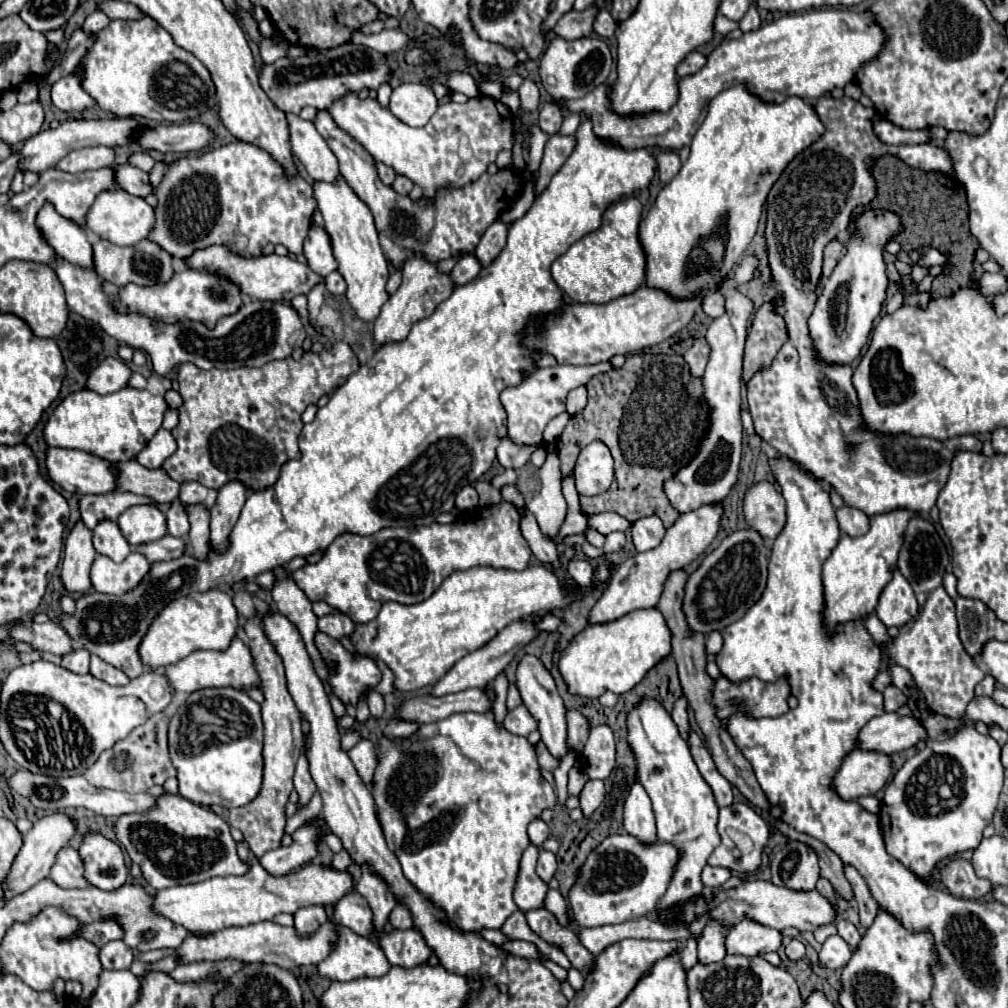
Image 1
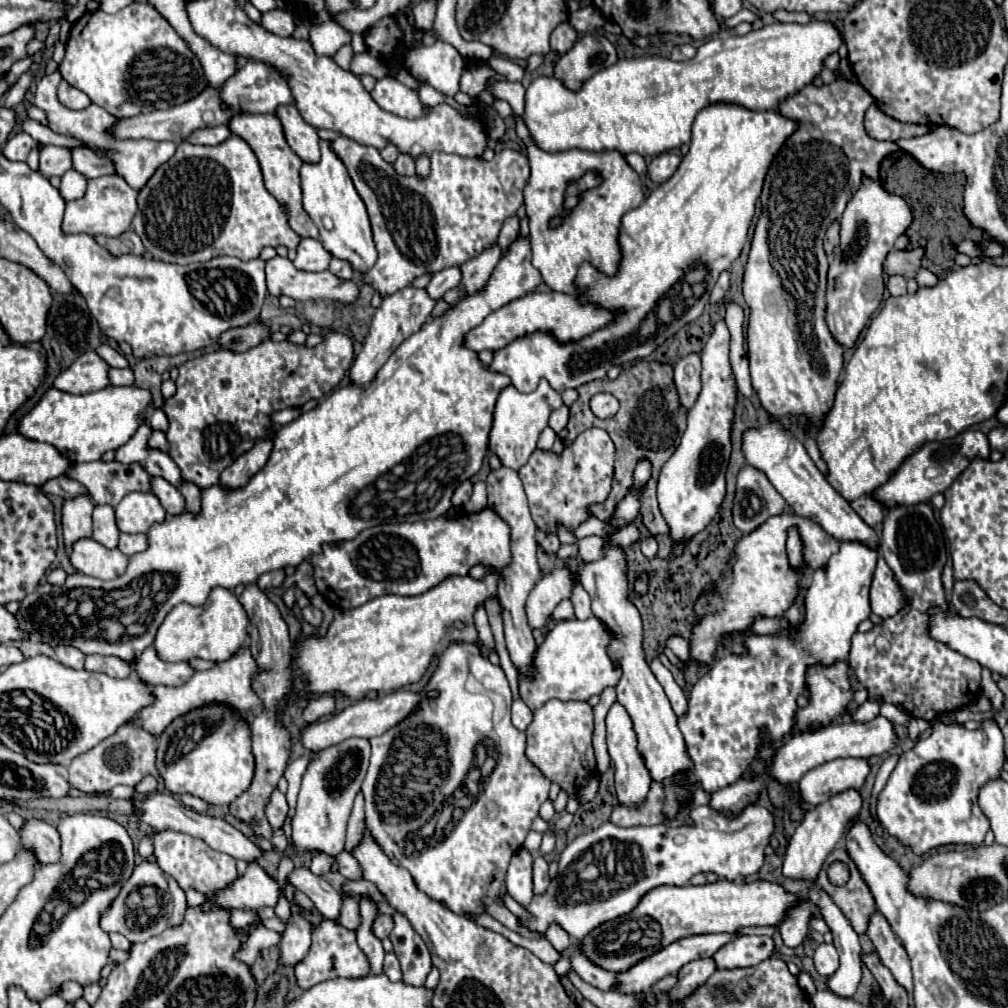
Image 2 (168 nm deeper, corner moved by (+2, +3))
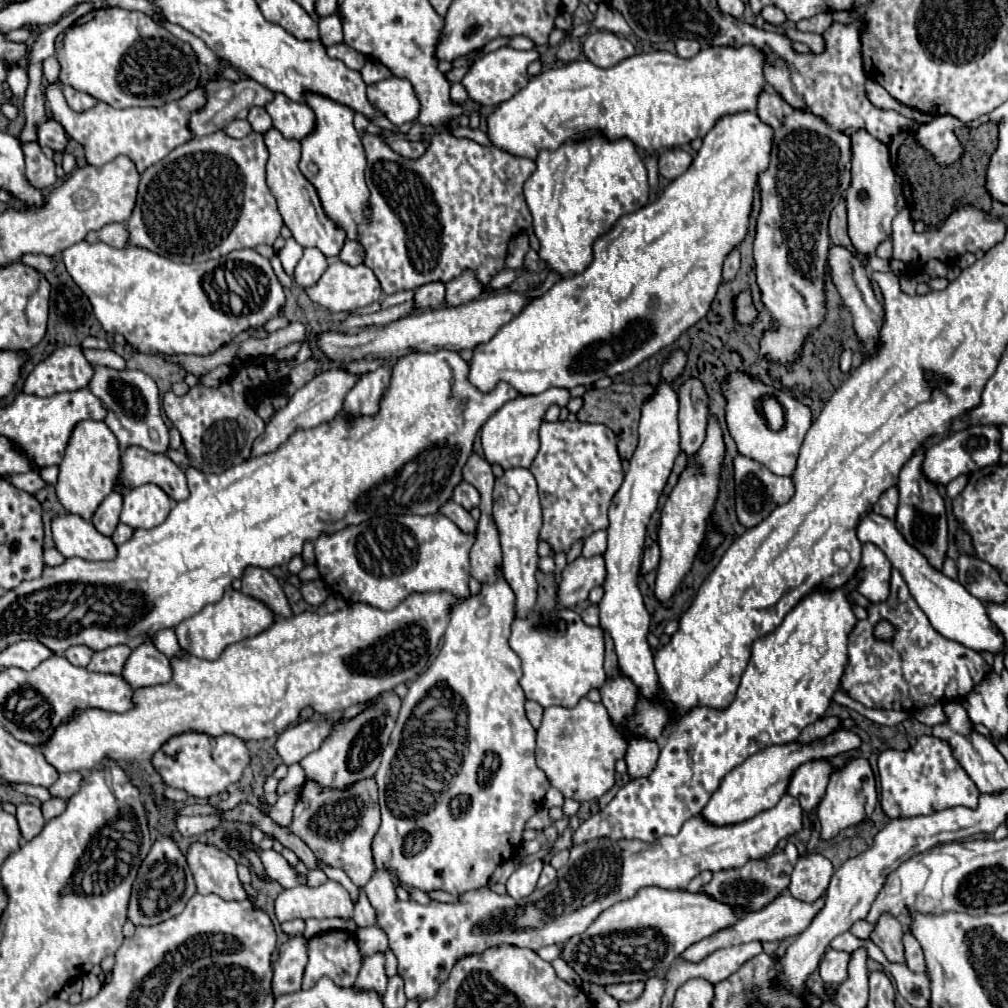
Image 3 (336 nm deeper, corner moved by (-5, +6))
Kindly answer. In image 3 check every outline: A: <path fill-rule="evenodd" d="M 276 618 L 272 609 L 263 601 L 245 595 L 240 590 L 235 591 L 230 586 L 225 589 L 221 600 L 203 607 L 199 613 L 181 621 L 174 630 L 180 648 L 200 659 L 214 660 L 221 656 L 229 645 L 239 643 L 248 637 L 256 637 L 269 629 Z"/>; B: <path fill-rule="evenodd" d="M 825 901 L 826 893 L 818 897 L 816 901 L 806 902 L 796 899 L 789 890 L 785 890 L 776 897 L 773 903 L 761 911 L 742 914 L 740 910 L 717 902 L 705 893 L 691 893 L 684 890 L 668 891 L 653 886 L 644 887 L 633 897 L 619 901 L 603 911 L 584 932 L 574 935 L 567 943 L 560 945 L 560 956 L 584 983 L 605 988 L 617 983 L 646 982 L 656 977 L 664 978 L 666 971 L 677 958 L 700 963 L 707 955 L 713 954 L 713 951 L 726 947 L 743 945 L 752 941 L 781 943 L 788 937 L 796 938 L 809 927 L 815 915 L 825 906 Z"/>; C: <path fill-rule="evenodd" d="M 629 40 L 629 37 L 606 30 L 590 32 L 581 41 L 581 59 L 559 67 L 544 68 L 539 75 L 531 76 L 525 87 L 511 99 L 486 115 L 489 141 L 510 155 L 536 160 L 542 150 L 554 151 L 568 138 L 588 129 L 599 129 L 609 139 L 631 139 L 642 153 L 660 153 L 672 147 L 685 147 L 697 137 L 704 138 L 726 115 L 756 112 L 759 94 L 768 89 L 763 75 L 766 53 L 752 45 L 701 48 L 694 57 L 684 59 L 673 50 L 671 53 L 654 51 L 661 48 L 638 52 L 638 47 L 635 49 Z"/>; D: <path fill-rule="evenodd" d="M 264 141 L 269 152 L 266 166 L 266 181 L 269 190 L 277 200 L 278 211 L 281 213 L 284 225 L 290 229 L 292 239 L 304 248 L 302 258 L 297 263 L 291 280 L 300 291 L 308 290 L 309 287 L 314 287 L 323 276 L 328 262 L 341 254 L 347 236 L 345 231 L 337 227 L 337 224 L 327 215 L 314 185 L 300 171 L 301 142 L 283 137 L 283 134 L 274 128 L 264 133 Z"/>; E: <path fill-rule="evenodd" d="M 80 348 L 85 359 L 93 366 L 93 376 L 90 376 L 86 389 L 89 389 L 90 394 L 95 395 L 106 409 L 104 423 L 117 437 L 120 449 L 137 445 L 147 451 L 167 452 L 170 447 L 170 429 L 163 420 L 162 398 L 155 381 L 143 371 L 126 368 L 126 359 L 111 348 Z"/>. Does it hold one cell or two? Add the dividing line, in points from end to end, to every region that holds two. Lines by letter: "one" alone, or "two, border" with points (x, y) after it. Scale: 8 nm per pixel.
A: one
B: two, border (742, 914), (732, 923), (689, 946), (680, 957)
C: two, border (638, 52), (611, 66), (604, 67), (598, 66), (586, 57), (583, 57)
D: two, border (304, 248), (314, 247), (328, 261)
E: two, border (92, 364), (103, 364), (117, 369), (125, 368)

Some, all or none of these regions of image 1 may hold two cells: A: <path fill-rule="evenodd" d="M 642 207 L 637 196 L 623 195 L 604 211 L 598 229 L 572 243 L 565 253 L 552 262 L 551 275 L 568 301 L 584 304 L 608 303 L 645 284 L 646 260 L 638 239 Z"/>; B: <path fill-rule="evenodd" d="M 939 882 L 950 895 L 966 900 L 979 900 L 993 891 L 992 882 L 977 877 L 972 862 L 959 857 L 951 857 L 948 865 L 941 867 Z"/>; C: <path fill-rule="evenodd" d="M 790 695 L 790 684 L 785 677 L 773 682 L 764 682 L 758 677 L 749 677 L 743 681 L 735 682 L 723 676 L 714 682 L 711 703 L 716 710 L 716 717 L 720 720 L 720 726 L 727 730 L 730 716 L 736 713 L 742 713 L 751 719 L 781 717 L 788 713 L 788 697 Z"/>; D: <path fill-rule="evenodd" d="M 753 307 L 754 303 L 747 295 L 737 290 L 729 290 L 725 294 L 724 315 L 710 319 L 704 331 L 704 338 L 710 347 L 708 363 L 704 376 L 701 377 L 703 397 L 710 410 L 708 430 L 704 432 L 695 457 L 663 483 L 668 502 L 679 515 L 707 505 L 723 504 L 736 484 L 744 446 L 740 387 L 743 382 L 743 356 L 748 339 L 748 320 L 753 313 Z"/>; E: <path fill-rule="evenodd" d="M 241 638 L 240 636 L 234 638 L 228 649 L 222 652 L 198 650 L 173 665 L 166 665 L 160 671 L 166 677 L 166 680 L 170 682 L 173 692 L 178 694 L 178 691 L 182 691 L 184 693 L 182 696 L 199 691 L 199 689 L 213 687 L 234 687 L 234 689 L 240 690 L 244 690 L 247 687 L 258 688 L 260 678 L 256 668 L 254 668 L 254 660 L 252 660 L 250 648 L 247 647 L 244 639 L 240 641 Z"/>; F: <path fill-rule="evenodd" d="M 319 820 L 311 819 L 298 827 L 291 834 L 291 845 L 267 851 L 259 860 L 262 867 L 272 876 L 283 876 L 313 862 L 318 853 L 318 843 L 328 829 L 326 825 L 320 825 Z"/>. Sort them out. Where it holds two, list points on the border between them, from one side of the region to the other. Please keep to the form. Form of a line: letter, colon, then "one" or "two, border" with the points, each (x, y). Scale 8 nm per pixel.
A: one
B: one
C: one
D: one
E: one
F: one

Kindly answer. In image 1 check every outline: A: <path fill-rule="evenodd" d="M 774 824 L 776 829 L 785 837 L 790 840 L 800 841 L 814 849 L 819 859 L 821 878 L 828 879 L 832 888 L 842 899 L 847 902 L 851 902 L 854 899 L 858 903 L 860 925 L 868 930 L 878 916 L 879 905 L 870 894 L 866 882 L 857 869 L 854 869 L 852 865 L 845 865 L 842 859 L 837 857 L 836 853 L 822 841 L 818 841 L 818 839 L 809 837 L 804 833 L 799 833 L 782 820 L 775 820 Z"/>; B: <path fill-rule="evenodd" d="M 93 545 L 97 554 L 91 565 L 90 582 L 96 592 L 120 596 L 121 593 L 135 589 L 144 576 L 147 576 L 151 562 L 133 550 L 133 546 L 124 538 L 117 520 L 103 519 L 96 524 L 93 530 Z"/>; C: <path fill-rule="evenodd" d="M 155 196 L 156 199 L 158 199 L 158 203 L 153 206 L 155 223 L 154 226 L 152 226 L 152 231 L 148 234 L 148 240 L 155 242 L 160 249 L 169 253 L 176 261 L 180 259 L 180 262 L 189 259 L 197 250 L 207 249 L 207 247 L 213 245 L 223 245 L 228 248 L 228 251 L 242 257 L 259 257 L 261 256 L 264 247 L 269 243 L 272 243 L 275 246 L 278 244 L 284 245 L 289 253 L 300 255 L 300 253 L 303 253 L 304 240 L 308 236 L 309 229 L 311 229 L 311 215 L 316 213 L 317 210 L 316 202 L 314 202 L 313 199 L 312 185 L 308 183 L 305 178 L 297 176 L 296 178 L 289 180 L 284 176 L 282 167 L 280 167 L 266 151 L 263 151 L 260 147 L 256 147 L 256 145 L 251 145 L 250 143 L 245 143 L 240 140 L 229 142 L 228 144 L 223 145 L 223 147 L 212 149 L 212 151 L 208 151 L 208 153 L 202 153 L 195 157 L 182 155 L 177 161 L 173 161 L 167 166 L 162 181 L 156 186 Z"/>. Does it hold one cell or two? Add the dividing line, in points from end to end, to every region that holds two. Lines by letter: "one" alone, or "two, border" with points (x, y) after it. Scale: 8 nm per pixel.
A: two, border (845, 865), (844, 875), (852, 889), (852, 896), (854, 898)
B: two, border (133, 550), (119, 562), (115, 562), (109, 556), (97, 554)
C: one

